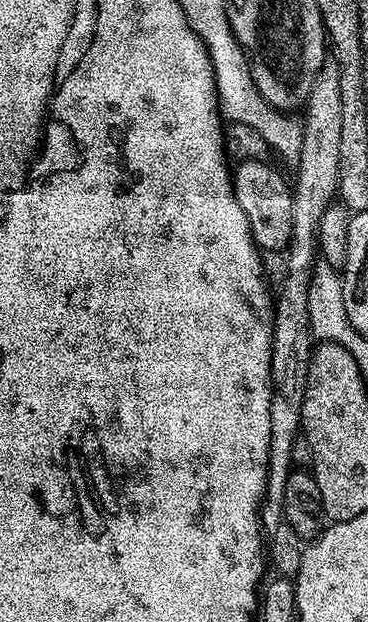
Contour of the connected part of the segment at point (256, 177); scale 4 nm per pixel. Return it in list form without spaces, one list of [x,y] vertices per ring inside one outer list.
[[[243,161],[233,170],[233,192],[236,203],[240,203],[240,211],[248,219],[250,233],[254,236],[254,244],[259,250],[274,253],[285,250],[290,244],[292,235],[292,199],[291,186],[274,169],[269,169],[266,161]]]

